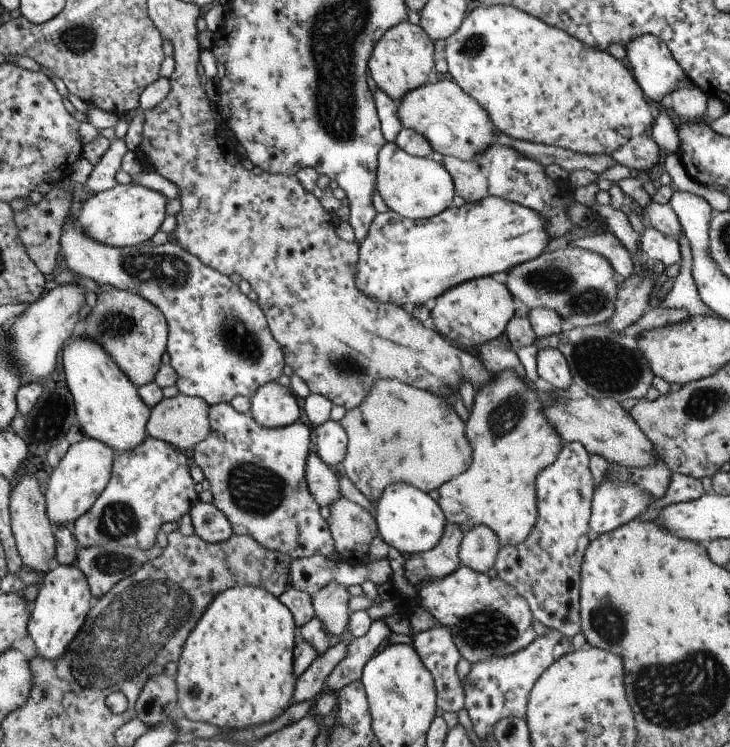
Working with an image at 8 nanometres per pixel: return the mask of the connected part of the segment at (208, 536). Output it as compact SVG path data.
M214 503L192 506L189 514L194 532L207 543L219 543L233 535L232 525Z

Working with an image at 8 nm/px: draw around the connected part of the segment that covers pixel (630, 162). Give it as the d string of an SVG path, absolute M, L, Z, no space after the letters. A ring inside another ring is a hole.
M646 134L633 136L624 146L616 148L611 157L616 163L627 166L632 174L642 177L658 170L663 163L660 147Z

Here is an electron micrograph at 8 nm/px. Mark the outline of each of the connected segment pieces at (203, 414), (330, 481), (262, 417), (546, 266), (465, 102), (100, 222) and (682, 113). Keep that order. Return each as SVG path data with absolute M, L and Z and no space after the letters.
M180 392L174 397L163 397L156 406L151 407L150 420L146 426L147 436L171 443L178 450L194 449L211 433L210 408L203 398L184 395Z
M311 451L306 460L306 482L318 506L330 506L341 497L338 476L316 453Z
M283 381L260 386L250 399L251 417L264 428L288 426L300 418L300 408L293 391Z
M578 246L540 254L534 260L510 268L504 276L504 286L529 310L550 308L562 320L570 320L575 327L606 323L614 316L620 281L604 256Z
M432 79L428 84L410 90L398 103L396 110L404 128L419 132L432 145L433 150L443 156L454 156L462 162L472 162L488 146L496 141L498 129L488 112L478 106L453 80Z
M133 181L123 185L116 184L104 192L86 198L76 215L76 224L86 236L100 244L132 249L134 244L144 244L158 232L164 220L164 204L166 196L158 191Z
M698 87L676 90L672 92L670 100L672 100L672 110L682 120L690 123L706 118L708 97Z

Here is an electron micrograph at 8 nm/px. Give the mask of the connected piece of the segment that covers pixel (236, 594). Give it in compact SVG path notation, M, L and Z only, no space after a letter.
M235 586L217 594L197 620L179 655L175 681L179 691L177 704L184 716L226 731L257 727L283 714L293 705L297 681L293 666L295 628L292 612L269 590Z

